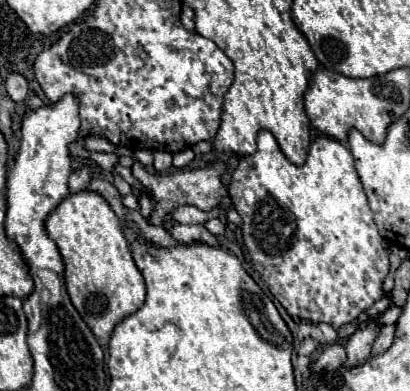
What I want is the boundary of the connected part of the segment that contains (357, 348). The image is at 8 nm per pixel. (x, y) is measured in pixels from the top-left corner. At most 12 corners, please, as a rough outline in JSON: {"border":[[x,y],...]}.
{"border":[[368,321],[346,343],[344,369],[360,367],[370,357],[380,327]]}

